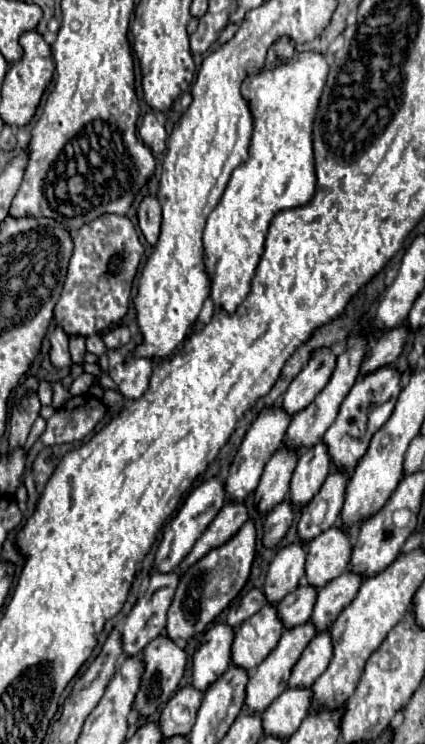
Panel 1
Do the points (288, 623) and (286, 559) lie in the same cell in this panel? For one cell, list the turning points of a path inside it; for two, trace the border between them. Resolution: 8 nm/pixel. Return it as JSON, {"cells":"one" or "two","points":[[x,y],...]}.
{"cells":"two","points":[[277,607],[279,602],[282,602],[283,598],[287,597],[287,594],[293,592],[303,582]]}

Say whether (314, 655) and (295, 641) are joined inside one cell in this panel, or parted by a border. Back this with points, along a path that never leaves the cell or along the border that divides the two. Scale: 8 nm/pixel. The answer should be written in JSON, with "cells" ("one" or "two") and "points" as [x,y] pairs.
{"cells":"two","points":[[288,687],[288,679],[291,677],[293,666],[299,661],[303,650],[307,649],[309,642],[316,636],[316,633]]}

